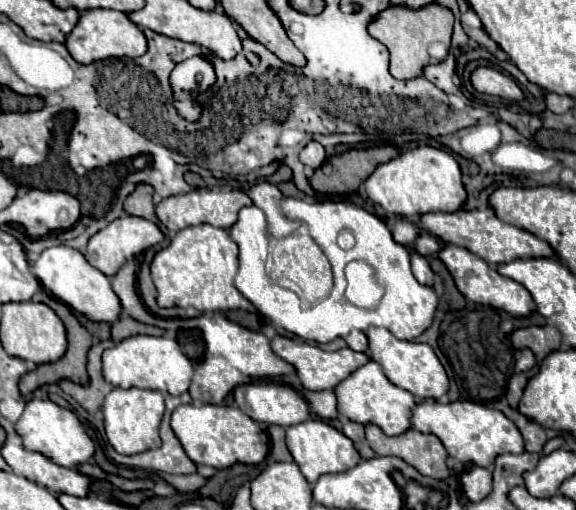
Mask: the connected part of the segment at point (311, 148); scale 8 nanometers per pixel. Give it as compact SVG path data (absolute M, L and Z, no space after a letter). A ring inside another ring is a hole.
M311 140L311 142L309 142L309 144L307 144L303 150L301 150L299 158L301 158L301 162L303 162L305 166L319 168L319 166L325 162L327 154L325 154L325 148L323 148L319 142Z

